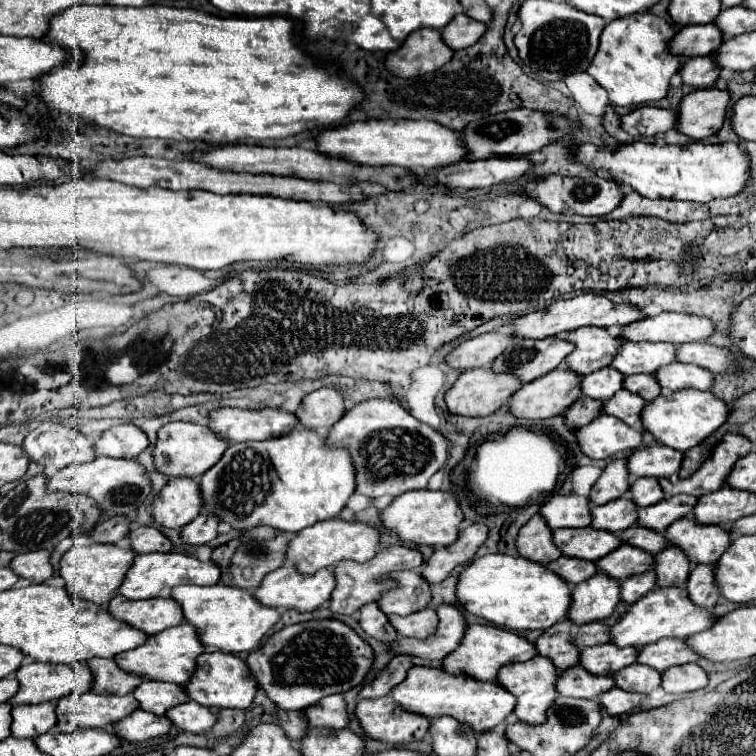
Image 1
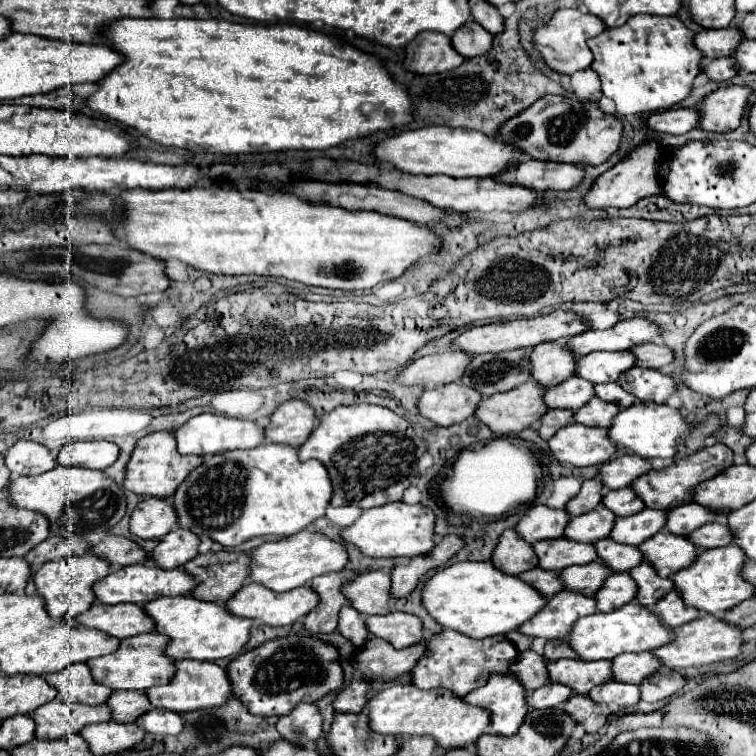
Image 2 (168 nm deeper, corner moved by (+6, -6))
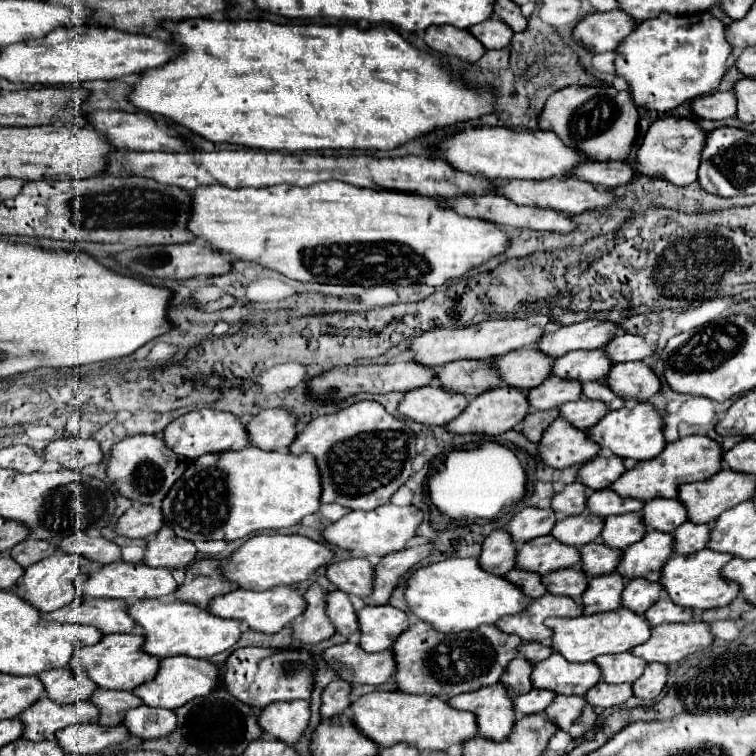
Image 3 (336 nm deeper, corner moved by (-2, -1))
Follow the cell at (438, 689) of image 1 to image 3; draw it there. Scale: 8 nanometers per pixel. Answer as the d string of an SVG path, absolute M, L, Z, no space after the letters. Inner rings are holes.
M376 690L352 702L354 724L382 748L398 742L412 742L420 750L448 750L452 744L462 744L478 734L476 714L456 710L448 702L432 694L404 694L400 690Z

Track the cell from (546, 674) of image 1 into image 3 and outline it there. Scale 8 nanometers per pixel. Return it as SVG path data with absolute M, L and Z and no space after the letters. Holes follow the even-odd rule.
M502 682L484 686L476 692L458 694L450 700L450 706L458 710L470 710L478 718L480 734L492 740L504 740L512 734L516 724L514 702L508 696L508 690Z

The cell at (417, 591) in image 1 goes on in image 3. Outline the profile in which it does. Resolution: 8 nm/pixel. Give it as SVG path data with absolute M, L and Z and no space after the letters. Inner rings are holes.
M350 558L334 562L326 568L326 578L342 592L366 598L372 594L376 570L366 558Z

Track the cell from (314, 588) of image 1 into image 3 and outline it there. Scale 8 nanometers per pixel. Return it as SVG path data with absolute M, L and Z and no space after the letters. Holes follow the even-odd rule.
M276 586L264 592L252 592L252 590L244 590L238 588L226 596L218 596L210 602L208 610L220 618L234 618L240 622L246 622L252 630L258 632L266 632L266 634L274 634L278 630L282 630L286 624L290 624L294 618L298 618L300 614L304 614L306 610L306 602L304 596L298 592L298 588L294 586Z

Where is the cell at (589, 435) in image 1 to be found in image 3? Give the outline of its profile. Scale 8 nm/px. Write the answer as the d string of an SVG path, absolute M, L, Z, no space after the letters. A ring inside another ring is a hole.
M558 418L544 432L538 450L544 464L552 468L566 468L574 464L586 464L588 460L596 458L600 446L590 440L586 430L572 426L564 418Z

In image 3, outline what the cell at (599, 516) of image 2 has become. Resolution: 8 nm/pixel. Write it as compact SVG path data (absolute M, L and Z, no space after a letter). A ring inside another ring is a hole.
M588 512L558 520L552 530L552 536L564 544L580 548L588 542L594 542L600 536L602 528L604 528L604 518Z

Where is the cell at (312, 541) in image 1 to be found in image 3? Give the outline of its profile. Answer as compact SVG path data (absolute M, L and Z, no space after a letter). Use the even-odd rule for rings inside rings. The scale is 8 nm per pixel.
M256 534L256 536L248 538L240 550L236 550L232 556L222 560L220 570L222 570L224 576L228 576L228 580L238 582L240 588L268 590L268 588L274 588L274 586L280 586L280 584L296 586L302 580L308 580L312 574L316 574L318 568L324 568L332 562L334 562L334 552L324 542L316 542L308 536L300 536L300 534Z

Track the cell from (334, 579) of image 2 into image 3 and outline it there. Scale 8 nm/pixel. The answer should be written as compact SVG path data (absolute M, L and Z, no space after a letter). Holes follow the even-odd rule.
M312 582L308 592L304 594L308 608L306 612L292 622L294 628L294 638L304 642L304 644L318 644L322 640L328 640L336 628L330 622L326 614L326 596L330 588L320 586L318 582Z

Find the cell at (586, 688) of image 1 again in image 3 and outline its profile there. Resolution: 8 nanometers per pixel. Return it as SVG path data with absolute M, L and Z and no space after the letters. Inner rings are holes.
M532 688L530 692L514 698L514 706L516 706L516 712L522 712L522 714L534 714L534 712L544 712L546 706L556 698L556 692L552 694L552 690L538 690L538 688Z

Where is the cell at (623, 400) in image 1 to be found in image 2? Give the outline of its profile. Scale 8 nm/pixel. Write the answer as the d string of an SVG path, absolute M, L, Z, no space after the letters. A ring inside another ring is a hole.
M594 397L584 407L574 411L574 421L582 423L586 427L608 429L618 411L620 411L620 407L616 403L606 403L606 401L600 401L598 397Z

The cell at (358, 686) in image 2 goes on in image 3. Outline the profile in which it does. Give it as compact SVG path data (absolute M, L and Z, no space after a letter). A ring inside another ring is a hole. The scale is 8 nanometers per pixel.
M334 678L328 688L322 692L322 714L326 718L332 718L336 714L342 714L350 708L352 704L352 698L350 698L350 692L352 692L352 684L342 680L342 678Z

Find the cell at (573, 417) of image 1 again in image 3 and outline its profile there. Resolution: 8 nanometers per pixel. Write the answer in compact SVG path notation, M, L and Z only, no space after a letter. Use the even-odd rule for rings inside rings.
M542 410L542 412L530 412L528 418L524 420L524 428L522 432L526 434L528 440L532 442L540 442L544 430L552 424L552 420L556 420L560 416L558 410Z

